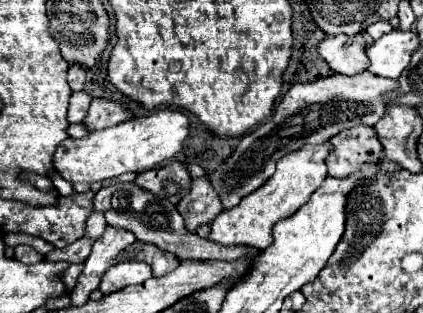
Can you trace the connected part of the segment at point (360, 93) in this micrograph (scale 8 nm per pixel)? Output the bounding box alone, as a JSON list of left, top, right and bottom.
[207,72,397,210]

